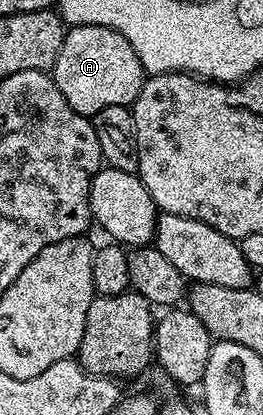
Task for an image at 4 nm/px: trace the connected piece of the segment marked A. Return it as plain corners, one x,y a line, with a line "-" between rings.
102,25
72,26
65,34
63,47
59,47
59,59
55,59
51,76
63,91
63,99
90,119
103,107
132,106
147,80
135,47
119,31

